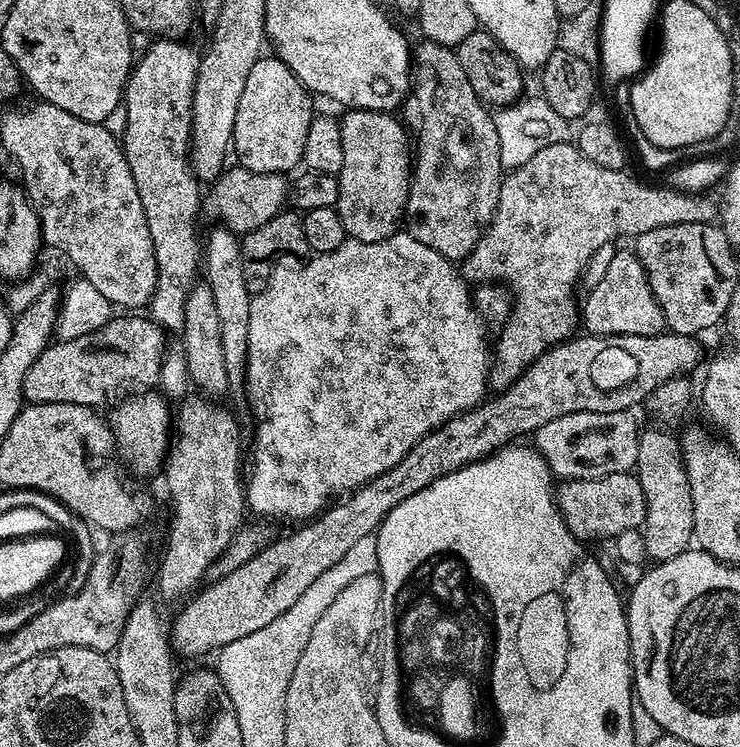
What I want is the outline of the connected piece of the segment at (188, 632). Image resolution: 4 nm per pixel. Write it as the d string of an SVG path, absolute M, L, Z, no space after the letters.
M667 330L658 336L583 335L552 345L548 351L532 361L518 379L513 380L507 388L496 394L496 397L493 395L480 407L460 413L447 420L435 432L423 436L408 451L406 458L398 462L398 466L386 470L386 474L355 489L345 499L349 499L345 504L333 503L325 507L311 522L297 527L300 528L297 532L292 532L281 540L273 539L267 543L258 555L251 558L245 565L238 567L232 573L213 579L211 581L213 584L205 583L196 594L198 596L194 600L187 601L189 604L177 616L176 625L170 628L171 647L184 656L204 656L207 652L212 654L225 648L227 644L238 638L246 638L246 634L254 634L254 630L262 630L262 626L270 626L270 622L274 622L278 614L286 614L286 610L290 610L290 606L294 606L294 602L298 602L298 598L306 594L306 589L313 584L314 578L326 574L330 566L337 564L339 559L350 550L350 546L358 542L358 538L373 535L395 504L401 504L406 498L418 494L418 490L430 486L438 478L491 456L501 448L511 445L517 438L524 438L520 436L527 437L546 425L546 422L562 418L563 415L574 414L576 411L635 409L635 404L643 405L649 394L658 386L662 386L662 382L672 380L681 374L691 373L691 368L700 360L699 343L701 341L699 339L680 336L676 332Z

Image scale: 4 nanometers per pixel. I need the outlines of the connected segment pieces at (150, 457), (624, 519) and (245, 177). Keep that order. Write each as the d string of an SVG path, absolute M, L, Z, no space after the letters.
M147 390L129 395L111 409L110 427L116 438L119 459L140 476L154 471L156 467L157 471L165 463L170 448L170 425L174 420L173 413L168 413L167 402L159 391Z
M631 471L614 473L593 480L564 480L555 489L556 507L566 526L576 535L577 541L611 541L626 532L644 527L646 518L646 494L642 494L640 479Z
M239 166L229 167L216 177L212 188L207 189L202 200L202 208L205 213L217 216L217 221L222 222L223 227L232 232L243 234L258 230L258 226L266 226L270 218L274 218L279 212L285 211L290 200L290 180L287 175L279 172L255 172Z

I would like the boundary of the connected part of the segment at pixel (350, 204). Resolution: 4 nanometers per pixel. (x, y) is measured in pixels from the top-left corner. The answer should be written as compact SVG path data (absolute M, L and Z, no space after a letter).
M365 108L348 110L339 117L342 130L342 170L338 177L340 189L335 210L342 218L345 233L353 240L382 242L390 238L401 227L405 219L405 208L410 179L410 148L404 128L395 115L386 112L367 112Z

